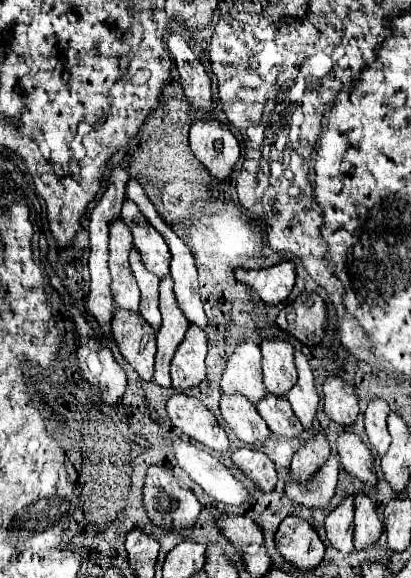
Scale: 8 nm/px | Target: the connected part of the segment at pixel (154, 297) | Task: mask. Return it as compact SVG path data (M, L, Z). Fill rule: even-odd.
M133 248L131 256L129 256L129 264L131 270L137 278L139 290L141 290L141 308L139 314L149 322L149 326L153 328L153 332L159 332L161 326L161 312L159 312L159 280L157 276L153 276L143 264L141 264L141 254Z

